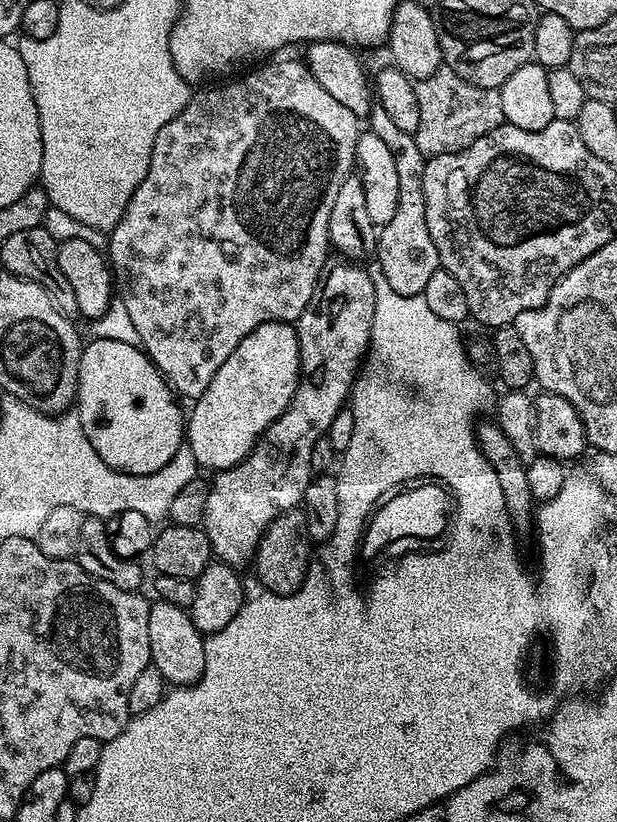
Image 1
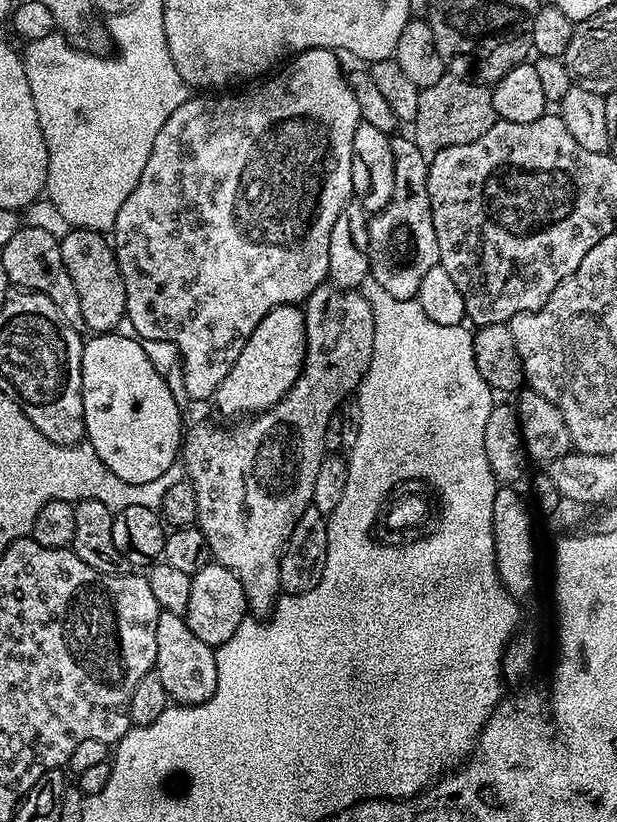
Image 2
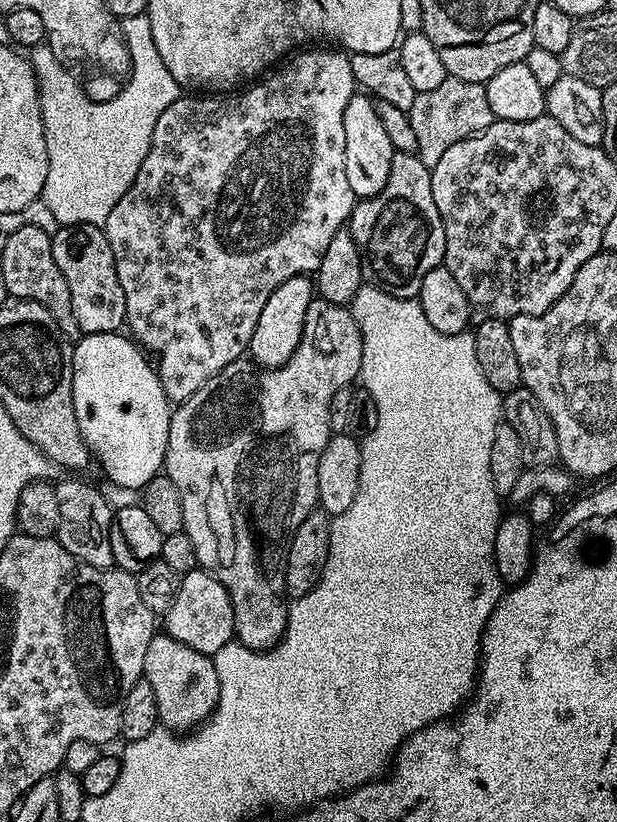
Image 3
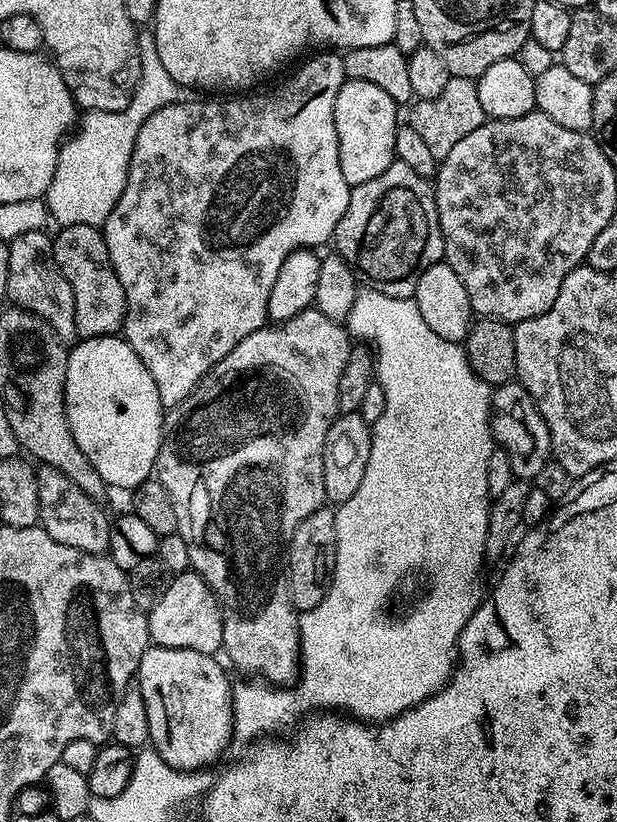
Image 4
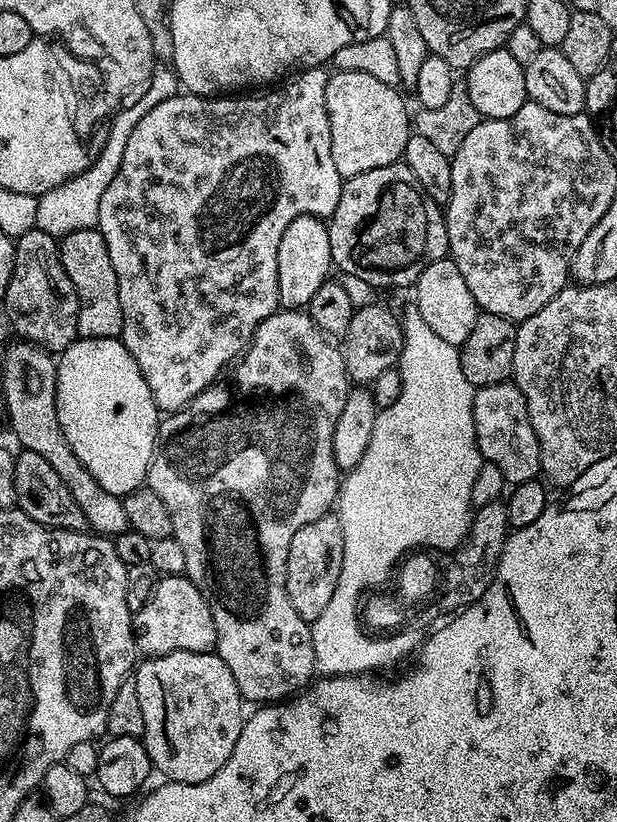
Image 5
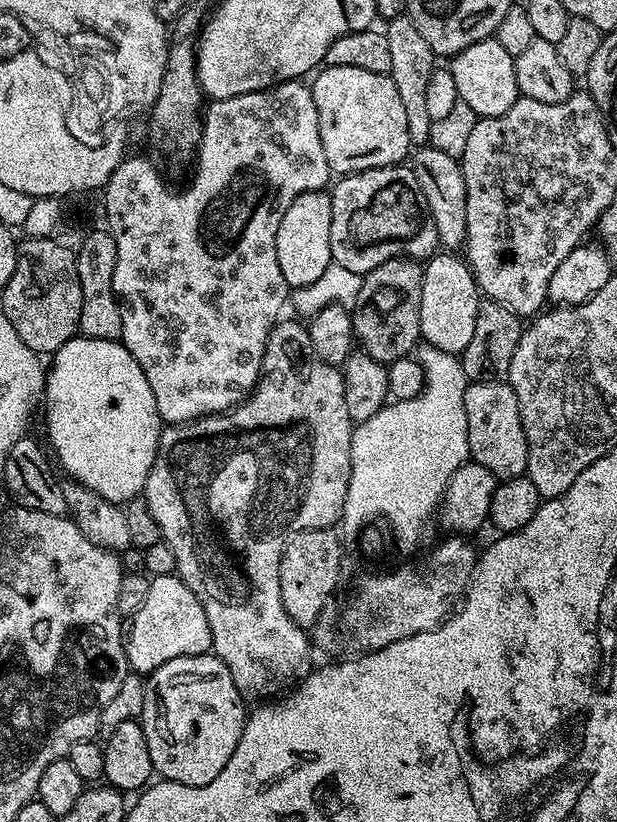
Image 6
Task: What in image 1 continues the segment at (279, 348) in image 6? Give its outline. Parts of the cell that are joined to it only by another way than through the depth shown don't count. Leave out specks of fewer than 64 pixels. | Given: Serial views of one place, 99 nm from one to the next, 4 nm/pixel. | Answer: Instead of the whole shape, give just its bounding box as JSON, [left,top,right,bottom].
[202,262,376,570]

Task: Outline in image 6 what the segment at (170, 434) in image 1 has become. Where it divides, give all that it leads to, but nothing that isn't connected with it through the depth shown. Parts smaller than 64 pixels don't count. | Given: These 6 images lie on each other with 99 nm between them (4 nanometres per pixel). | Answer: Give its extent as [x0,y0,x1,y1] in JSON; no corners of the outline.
[42,335,162,506]

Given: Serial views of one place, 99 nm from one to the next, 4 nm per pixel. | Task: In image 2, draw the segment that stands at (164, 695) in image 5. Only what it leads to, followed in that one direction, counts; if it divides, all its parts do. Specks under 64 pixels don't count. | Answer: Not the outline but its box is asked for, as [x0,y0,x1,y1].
[154,611,216,705]

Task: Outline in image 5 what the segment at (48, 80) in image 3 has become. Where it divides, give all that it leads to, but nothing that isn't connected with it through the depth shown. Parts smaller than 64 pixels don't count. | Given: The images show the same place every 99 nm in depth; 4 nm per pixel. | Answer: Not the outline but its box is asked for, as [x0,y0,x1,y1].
[36,66,178,238]

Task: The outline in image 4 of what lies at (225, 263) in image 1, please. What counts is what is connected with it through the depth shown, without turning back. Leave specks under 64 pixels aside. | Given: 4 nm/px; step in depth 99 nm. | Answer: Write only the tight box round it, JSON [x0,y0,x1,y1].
[102,50,352,410]

